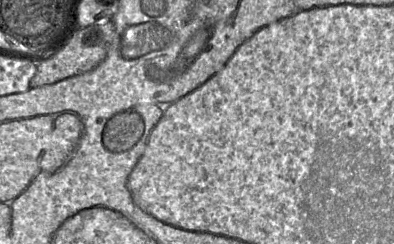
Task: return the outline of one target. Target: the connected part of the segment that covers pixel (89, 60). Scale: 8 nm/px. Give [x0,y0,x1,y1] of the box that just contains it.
[30,22,113,87]

